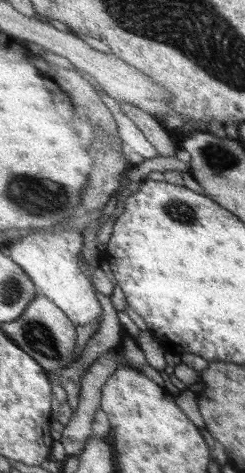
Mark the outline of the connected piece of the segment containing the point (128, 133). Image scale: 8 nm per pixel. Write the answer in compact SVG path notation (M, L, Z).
M111 96L106 98L106 103L111 106L113 115L119 118L119 129L122 138L129 149L136 151L146 158L159 158L159 150L145 137L144 132L135 124L135 120L129 117L123 110L121 104Z

